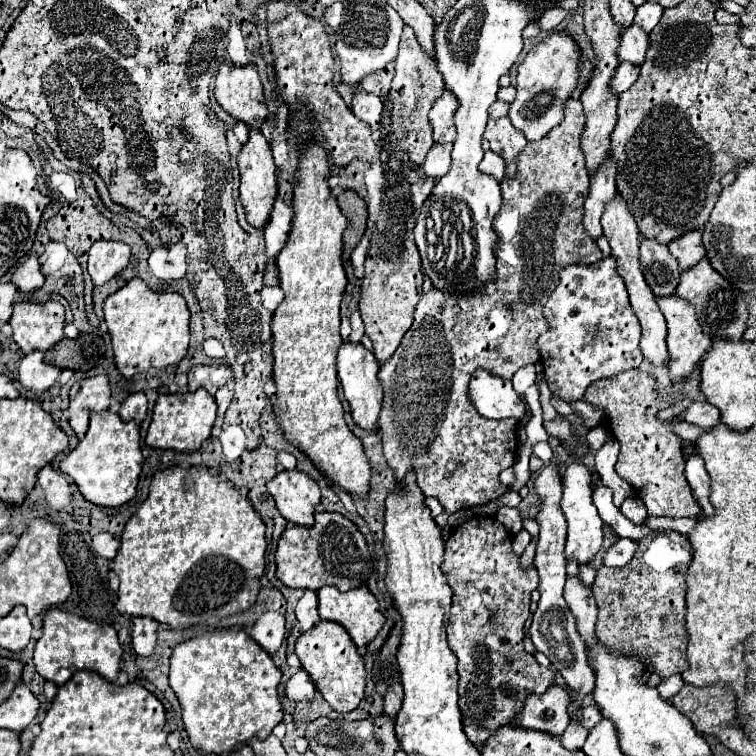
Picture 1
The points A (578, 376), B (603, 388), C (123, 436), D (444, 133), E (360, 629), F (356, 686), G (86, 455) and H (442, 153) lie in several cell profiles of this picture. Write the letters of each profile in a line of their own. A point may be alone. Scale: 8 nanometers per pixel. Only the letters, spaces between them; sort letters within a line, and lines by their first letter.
A
B
C G
D
E
F
H

